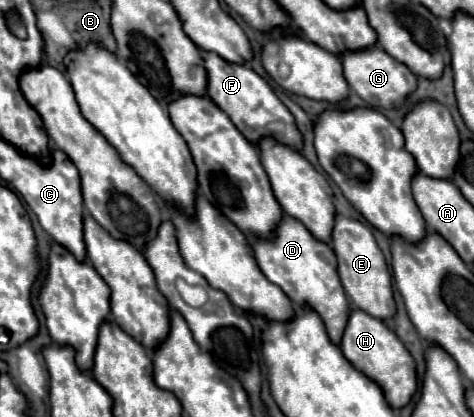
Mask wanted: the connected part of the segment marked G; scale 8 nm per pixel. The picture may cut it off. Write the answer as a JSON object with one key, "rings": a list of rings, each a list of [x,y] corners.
{"rings":[[[379,45],[357,53],[345,53],[341,61],[349,87],[373,109],[395,109],[407,99],[409,93],[417,89],[417,77],[407,67],[403,67],[403,63],[391,59]]]}

